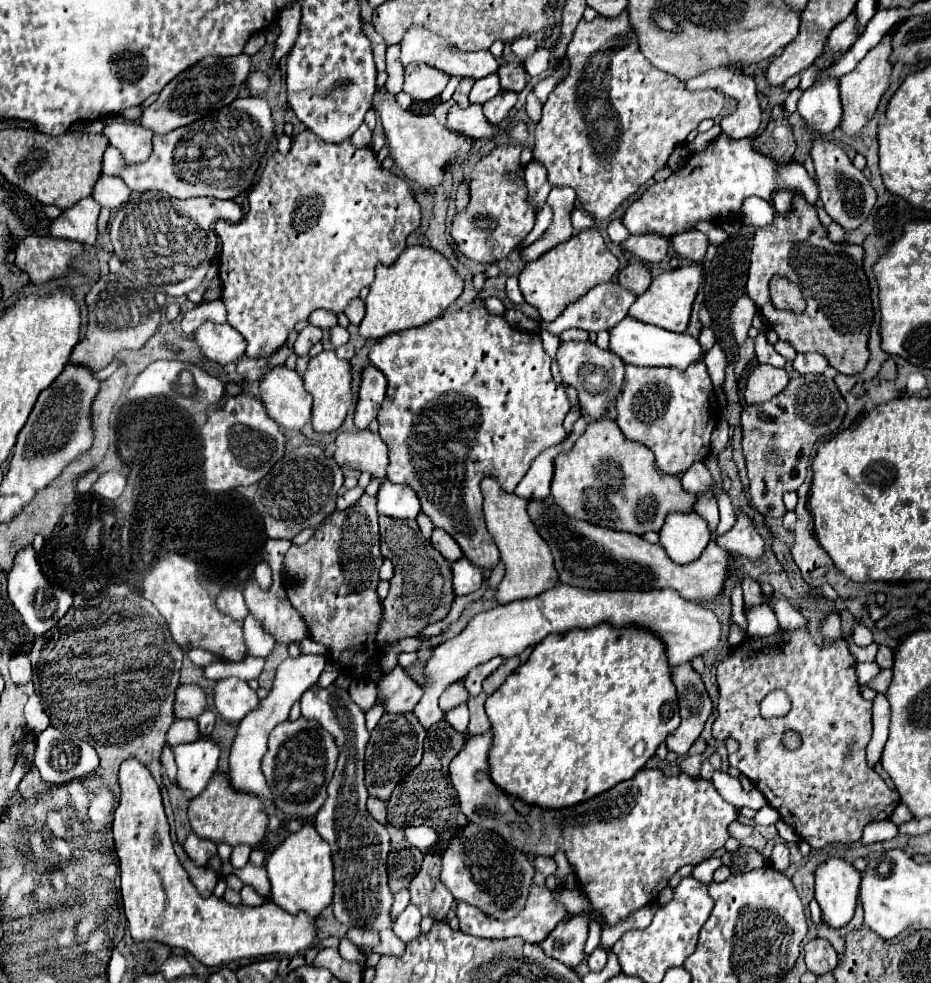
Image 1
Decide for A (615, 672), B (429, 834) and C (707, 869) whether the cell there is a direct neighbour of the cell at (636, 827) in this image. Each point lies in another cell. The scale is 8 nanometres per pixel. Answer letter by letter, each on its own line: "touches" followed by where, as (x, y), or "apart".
A: touches (589, 798)
B: apart
C: touches (703, 860)

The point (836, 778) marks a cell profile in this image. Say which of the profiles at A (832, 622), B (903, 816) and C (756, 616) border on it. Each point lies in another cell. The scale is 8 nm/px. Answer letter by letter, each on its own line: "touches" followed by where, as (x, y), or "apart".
A: touches (833, 642)
B: touches (893, 810)
C: touches (762, 636)

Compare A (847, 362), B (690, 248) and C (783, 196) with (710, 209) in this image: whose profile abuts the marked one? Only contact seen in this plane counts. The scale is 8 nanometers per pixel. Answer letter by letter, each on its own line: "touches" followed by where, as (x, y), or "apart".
A: touches (804, 197)
B: touches (681, 232)
C: touches (781, 188)

